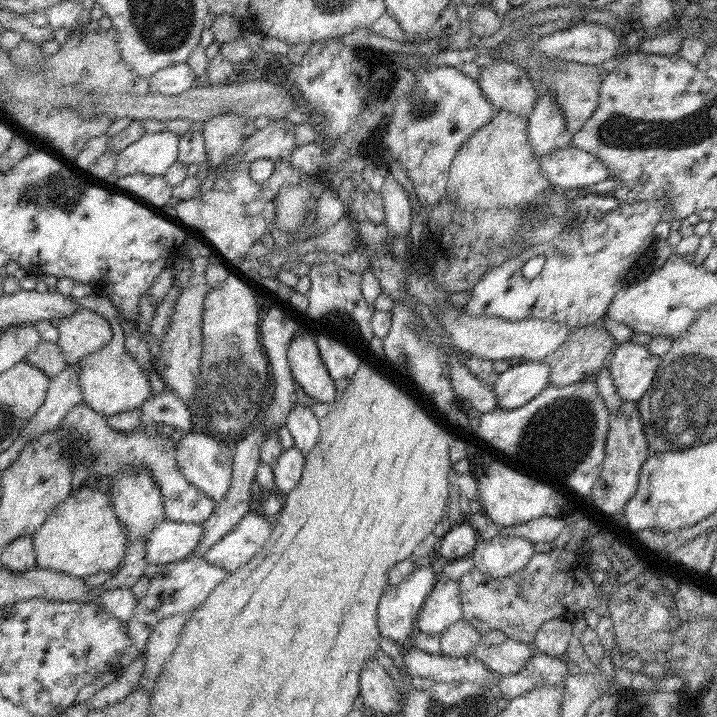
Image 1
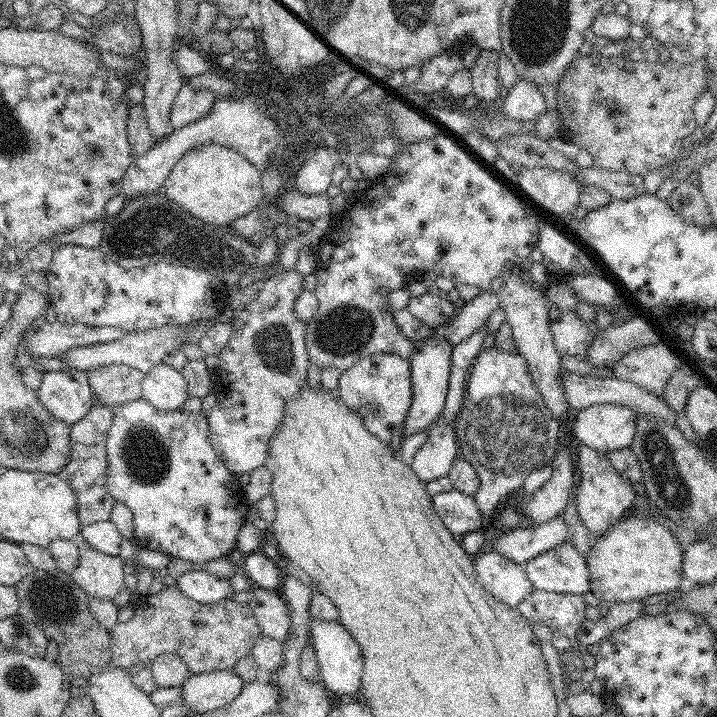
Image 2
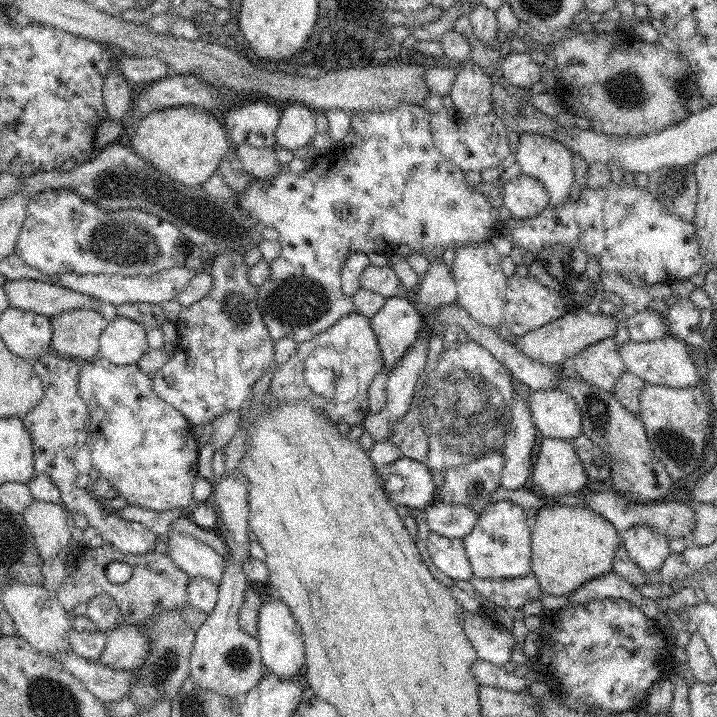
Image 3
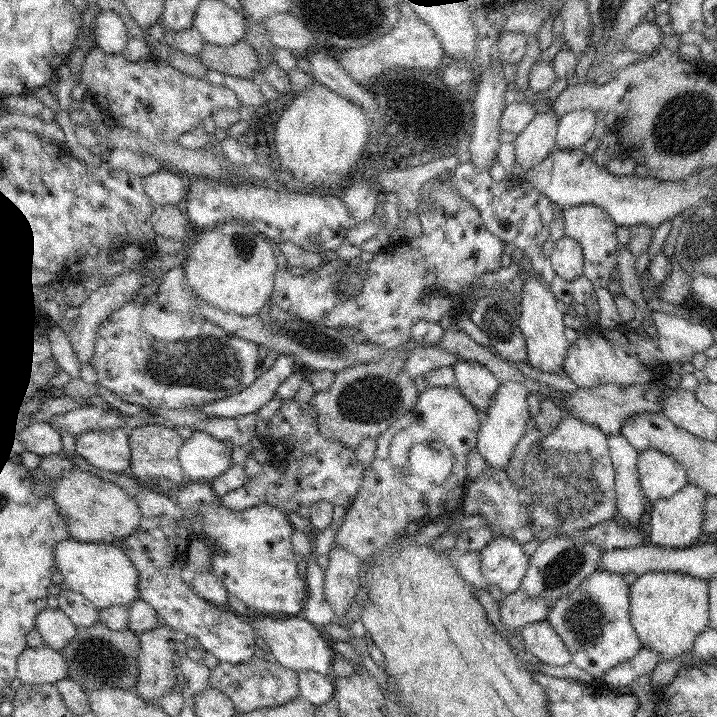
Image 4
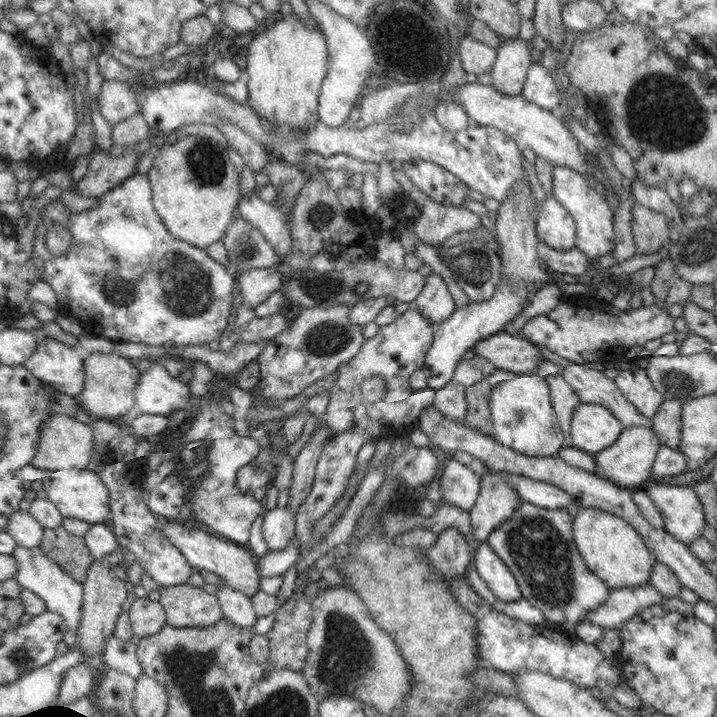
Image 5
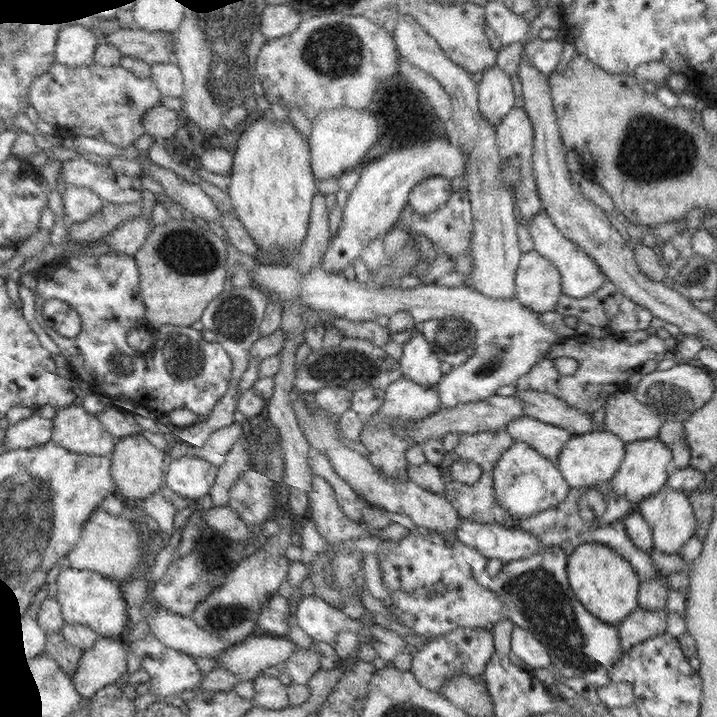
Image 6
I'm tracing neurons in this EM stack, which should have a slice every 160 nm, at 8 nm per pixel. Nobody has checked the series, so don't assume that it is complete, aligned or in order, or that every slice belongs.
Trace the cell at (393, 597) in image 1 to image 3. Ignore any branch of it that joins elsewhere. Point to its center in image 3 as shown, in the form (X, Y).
(281, 644)

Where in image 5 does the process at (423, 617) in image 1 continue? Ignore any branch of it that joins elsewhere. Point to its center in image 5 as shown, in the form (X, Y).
(235, 566)

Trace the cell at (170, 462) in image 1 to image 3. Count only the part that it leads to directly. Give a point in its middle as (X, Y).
(447, 521)

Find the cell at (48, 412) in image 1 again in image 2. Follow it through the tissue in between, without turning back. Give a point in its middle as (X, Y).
(580, 391)

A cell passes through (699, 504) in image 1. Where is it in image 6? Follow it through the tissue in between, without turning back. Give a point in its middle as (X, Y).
(84, 598)

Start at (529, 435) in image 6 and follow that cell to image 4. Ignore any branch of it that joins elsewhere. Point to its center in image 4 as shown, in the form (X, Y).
(630, 500)

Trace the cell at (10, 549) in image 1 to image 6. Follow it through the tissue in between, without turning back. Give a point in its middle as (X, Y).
(671, 522)

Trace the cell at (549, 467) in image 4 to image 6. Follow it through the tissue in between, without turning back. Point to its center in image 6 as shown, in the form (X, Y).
(525, 485)

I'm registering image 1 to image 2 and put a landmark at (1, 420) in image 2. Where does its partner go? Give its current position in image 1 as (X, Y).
(702, 387)

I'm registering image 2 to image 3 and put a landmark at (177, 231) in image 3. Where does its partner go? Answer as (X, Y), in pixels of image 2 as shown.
(208, 278)

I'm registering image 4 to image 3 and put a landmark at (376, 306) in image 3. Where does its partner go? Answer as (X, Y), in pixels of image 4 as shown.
(454, 377)

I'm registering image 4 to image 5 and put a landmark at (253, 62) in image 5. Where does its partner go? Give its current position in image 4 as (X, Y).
(280, 153)

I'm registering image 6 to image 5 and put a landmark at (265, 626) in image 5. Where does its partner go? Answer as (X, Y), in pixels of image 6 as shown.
(317, 711)

